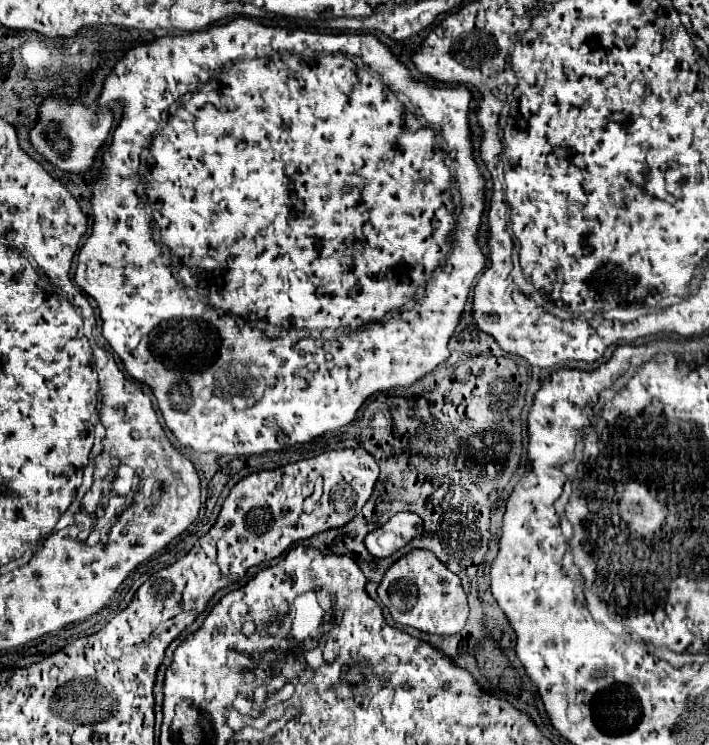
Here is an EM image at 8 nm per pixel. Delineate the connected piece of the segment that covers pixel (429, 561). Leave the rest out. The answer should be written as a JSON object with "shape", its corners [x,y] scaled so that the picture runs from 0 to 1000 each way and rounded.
{"shape":[[[583,738],[566,746],[540,773],[532,789],[535,805],[551,819],[557,835],[602,851],[642,854],[659,835],[659,800],[645,770],[630,765],[622,752],[602,738]]]}

